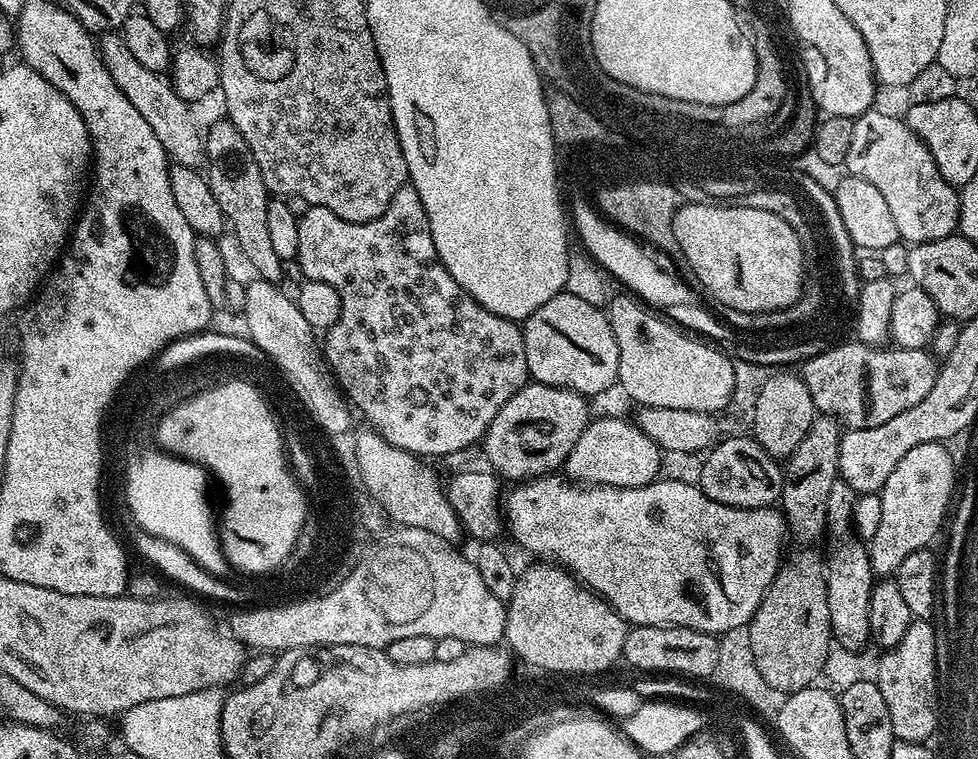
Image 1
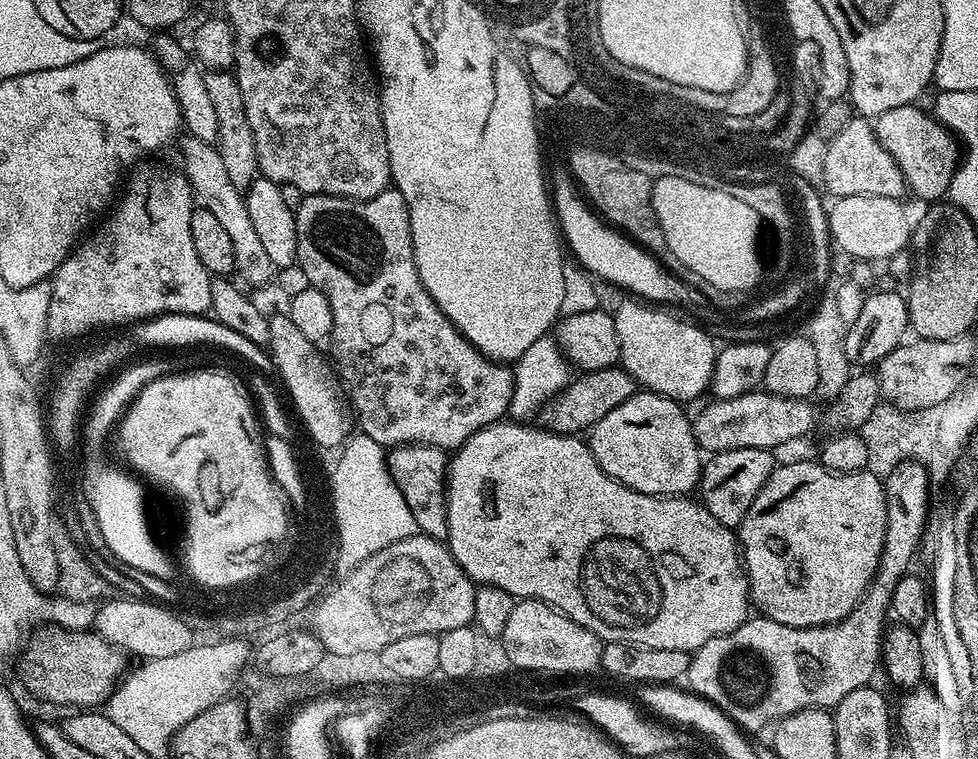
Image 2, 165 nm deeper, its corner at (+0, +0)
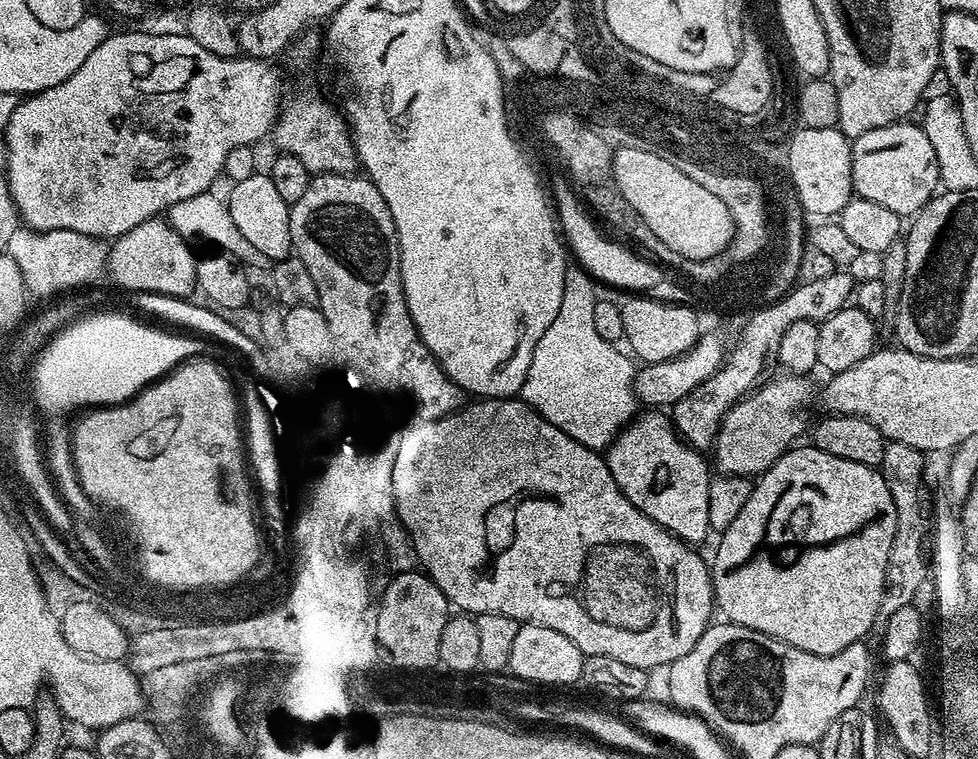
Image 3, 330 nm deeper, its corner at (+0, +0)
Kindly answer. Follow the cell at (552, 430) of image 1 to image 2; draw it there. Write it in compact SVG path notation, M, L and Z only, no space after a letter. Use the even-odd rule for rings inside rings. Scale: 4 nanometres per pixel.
M622 366L603 368L597 372L589 372L579 377L581 380L573 379L563 388L557 396L552 397L538 413L538 420L543 427L550 432L563 432L565 434L580 434L591 429L614 406L622 406L626 398L630 398L637 392L636 380Z

